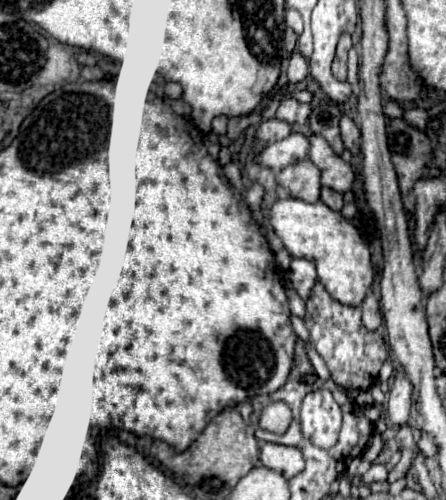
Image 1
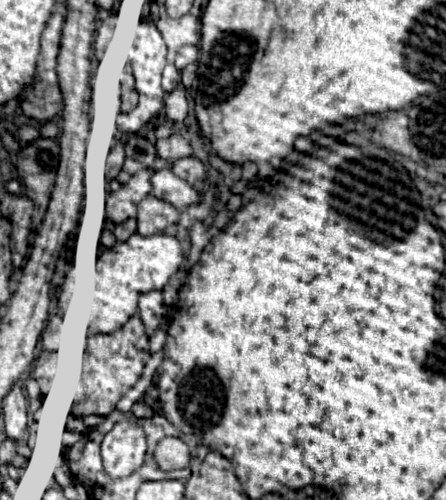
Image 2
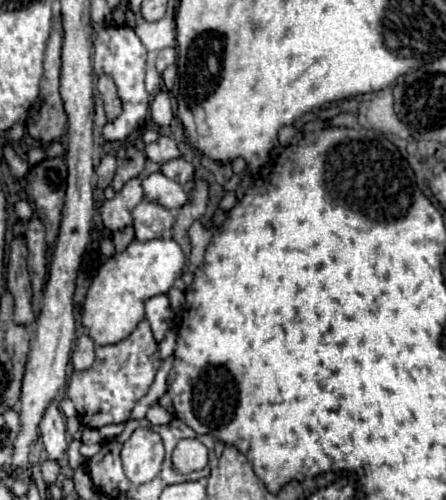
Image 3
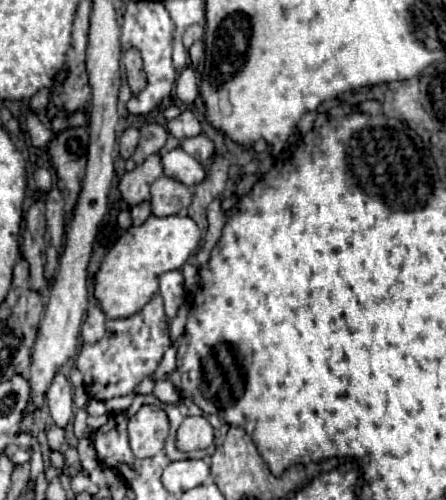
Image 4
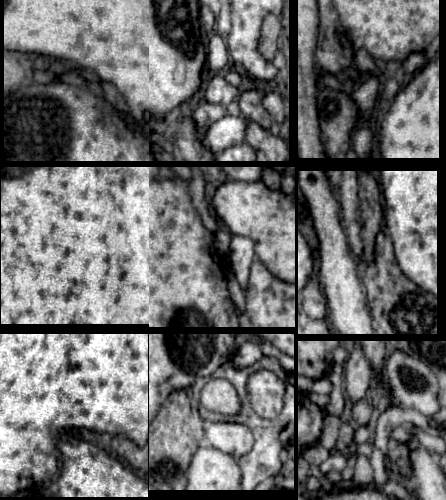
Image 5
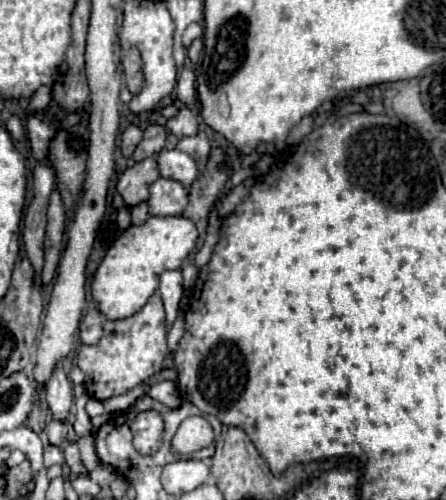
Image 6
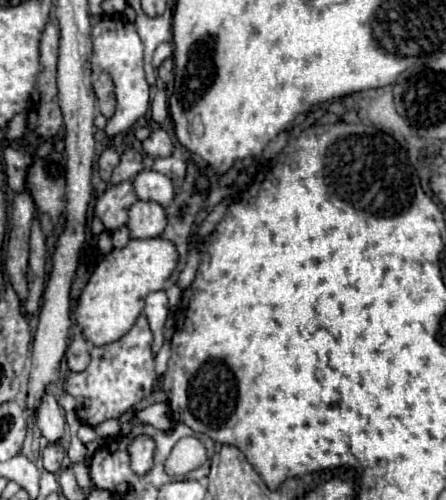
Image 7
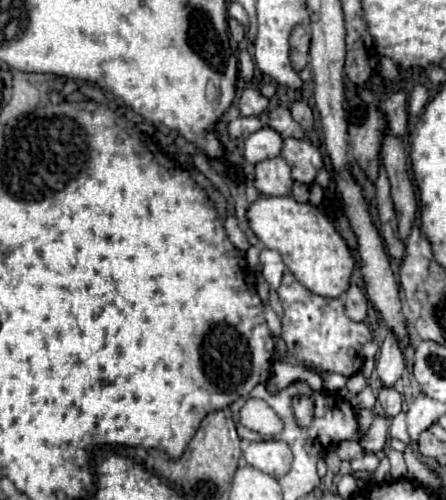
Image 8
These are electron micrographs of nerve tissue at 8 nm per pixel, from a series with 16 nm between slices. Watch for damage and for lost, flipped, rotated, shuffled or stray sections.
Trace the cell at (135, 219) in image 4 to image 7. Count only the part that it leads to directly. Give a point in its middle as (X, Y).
(121, 237)

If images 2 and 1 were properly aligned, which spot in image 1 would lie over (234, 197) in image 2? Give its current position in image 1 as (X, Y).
(226, 153)

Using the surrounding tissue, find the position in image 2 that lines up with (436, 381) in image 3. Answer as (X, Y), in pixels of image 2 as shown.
(416, 405)

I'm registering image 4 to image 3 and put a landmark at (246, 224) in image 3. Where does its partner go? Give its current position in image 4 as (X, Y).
(265, 205)

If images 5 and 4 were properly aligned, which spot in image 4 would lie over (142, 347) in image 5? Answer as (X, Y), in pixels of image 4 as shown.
(273, 377)

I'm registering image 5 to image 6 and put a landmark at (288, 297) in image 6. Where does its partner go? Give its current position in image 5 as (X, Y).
(128, 262)

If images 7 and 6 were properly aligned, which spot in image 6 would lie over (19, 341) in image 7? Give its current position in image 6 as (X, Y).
(32, 311)

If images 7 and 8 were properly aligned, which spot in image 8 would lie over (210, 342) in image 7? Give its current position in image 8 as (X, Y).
(222, 306)

